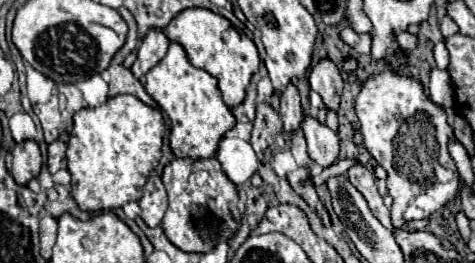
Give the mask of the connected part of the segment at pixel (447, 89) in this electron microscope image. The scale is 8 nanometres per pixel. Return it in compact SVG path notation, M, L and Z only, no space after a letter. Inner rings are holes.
M434 67L430 71L430 99L440 105L440 107L452 107L454 105L454 89L452 89L452 79L446 69Z

